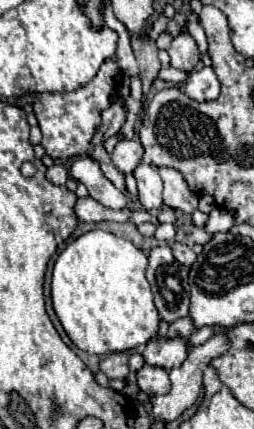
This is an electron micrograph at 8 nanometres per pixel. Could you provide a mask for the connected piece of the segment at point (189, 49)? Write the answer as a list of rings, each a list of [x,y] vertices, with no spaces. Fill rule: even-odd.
[[[182,31],[178,37],[174,37],[168,53],[170,53],[170,65],[176,69],[182,69],[182,71],[192,71],[200,61],[198,47],[186,31]]]

